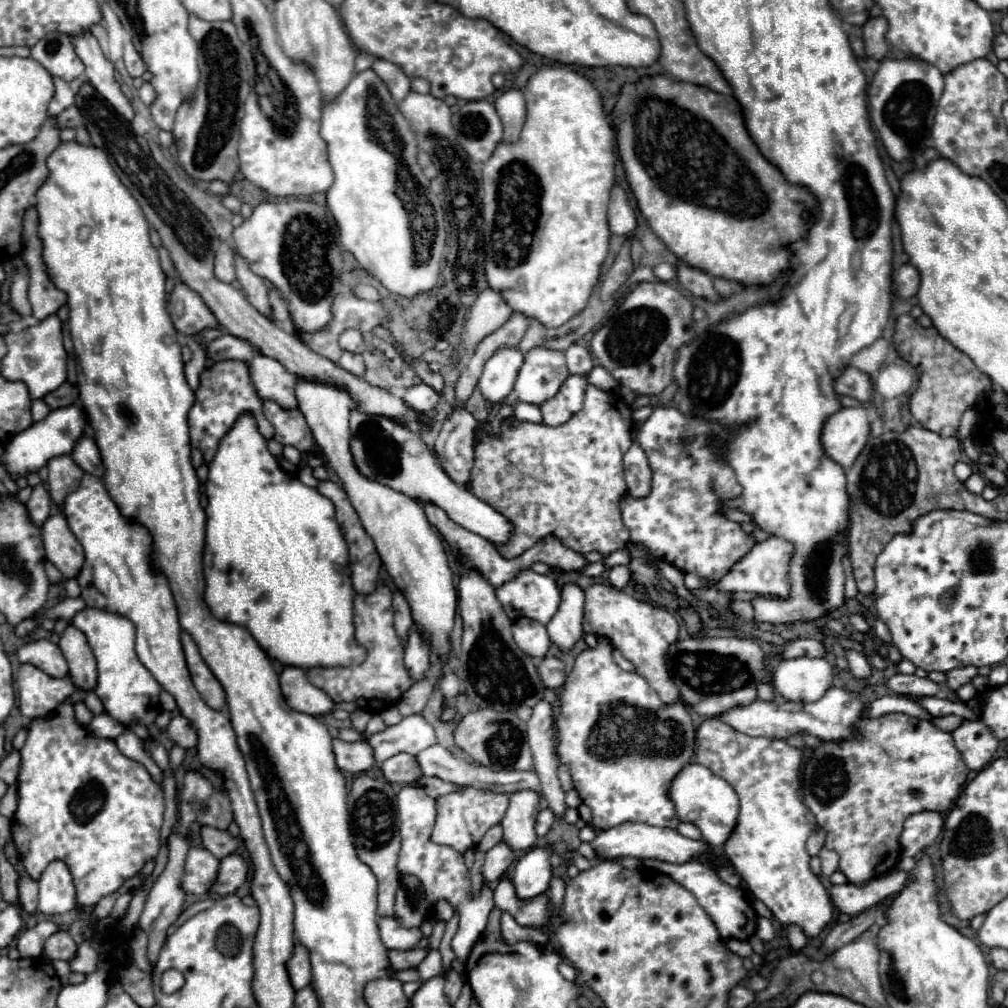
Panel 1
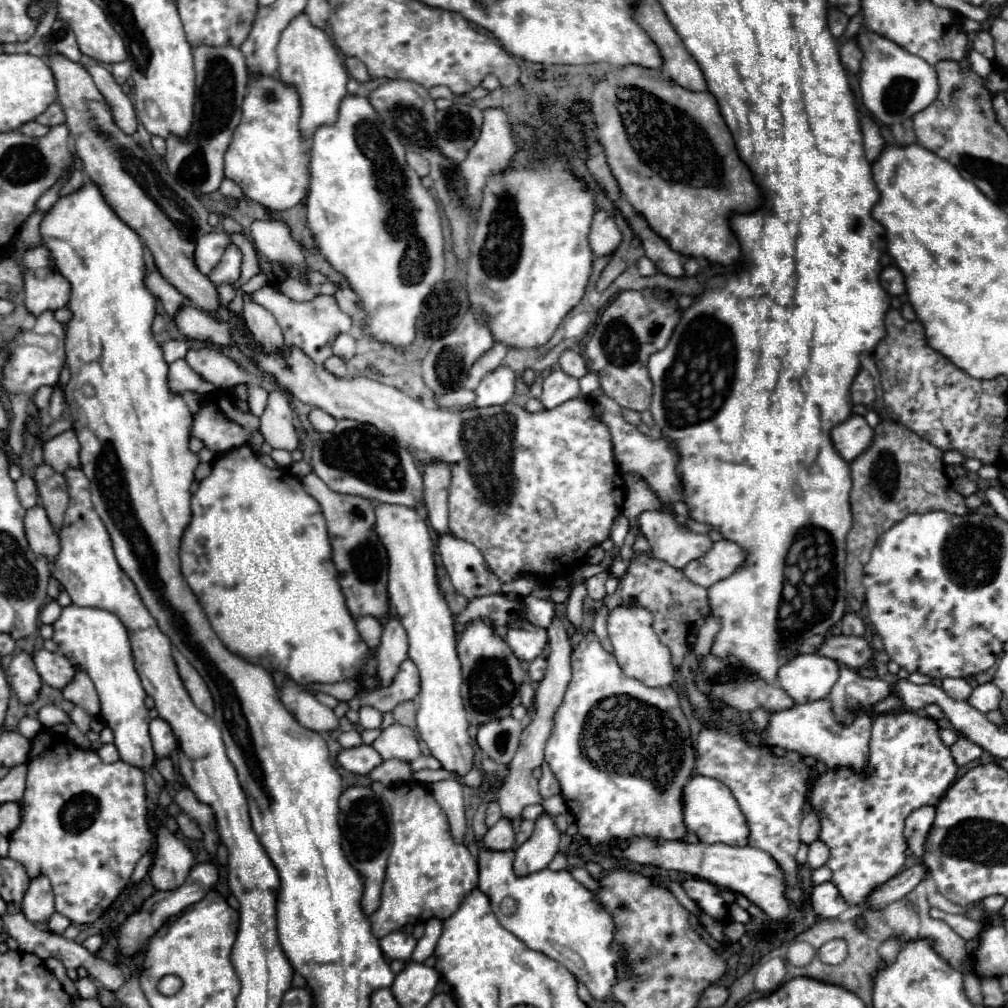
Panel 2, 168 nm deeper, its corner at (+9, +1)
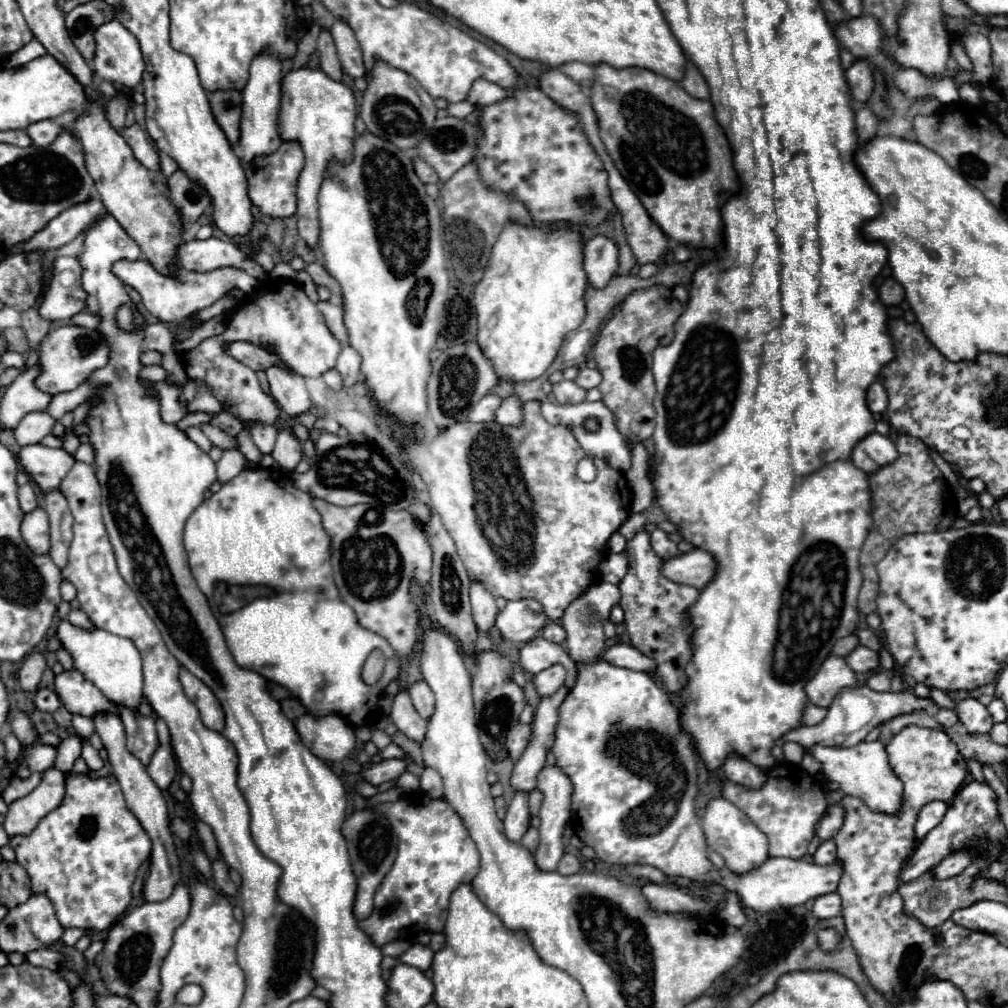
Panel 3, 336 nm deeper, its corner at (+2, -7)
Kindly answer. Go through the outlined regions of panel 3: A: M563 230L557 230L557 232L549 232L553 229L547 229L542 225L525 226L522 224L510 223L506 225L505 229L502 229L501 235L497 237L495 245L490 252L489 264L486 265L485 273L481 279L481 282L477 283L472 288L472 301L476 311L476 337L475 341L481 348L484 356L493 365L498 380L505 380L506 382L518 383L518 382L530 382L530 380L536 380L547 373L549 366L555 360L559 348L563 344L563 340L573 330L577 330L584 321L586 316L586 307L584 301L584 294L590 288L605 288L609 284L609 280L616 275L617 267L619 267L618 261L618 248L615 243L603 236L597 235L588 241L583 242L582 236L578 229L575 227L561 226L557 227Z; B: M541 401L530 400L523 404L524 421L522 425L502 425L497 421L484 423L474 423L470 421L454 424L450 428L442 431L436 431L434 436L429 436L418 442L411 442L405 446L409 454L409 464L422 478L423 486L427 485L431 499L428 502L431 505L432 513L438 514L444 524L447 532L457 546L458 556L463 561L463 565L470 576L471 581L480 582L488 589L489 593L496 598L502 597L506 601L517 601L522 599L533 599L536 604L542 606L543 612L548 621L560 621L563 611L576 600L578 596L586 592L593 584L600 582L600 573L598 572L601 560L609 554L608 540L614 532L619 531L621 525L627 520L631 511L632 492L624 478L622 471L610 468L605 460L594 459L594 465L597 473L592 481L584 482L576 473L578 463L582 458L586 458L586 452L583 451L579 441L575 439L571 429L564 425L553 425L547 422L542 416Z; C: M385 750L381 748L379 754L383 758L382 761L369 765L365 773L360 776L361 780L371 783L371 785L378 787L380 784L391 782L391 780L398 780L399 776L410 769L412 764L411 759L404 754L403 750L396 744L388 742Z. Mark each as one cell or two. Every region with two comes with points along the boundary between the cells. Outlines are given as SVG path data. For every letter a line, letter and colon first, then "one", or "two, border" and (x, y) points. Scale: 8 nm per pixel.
A: two, border (583, 242), (582, 270), (586, 276), (588, 286)
B: one
C: two, border (382, 760), (401, 757), (409, 765)

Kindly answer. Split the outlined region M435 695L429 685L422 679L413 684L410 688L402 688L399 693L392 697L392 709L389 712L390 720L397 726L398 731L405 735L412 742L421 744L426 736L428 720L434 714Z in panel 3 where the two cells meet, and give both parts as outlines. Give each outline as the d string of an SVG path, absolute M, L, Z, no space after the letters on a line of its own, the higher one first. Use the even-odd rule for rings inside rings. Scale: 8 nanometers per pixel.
M423 679L419 680L408 688L408 693L419 716L424 720L430 720L434 714L435 695L429 685Z
M403 687L399 693L393 695L389 716L399 732L412 742L421 744L426 736L428 720L421 718L419 713L415 711L408 689Z

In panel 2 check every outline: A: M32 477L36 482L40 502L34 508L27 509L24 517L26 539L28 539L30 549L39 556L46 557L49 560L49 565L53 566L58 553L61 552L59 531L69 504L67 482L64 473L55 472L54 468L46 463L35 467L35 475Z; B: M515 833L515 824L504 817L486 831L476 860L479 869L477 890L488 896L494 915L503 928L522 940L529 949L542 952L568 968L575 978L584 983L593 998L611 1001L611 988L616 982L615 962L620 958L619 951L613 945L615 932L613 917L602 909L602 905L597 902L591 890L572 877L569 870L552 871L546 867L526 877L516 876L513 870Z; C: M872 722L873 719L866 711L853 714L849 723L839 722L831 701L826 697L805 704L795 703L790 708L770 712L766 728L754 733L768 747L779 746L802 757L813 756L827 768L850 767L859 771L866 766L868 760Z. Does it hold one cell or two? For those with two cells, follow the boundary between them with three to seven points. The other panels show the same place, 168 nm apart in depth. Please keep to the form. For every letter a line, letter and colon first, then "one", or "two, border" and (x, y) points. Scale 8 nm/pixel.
A: two, border (40, 502), (45, 509), (49, 521), (58, 531)
B: two, border (480, 848), (493, 849), (495, 851), (512, 849)
C: one

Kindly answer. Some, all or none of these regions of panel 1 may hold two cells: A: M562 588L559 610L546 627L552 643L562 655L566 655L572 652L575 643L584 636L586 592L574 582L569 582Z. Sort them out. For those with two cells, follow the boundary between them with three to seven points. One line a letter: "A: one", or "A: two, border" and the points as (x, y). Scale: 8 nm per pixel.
A: one

